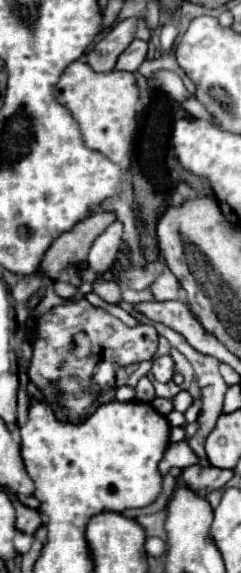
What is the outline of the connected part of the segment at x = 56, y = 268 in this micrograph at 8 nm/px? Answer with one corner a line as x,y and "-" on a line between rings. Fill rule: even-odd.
115,211
93,213
87,219
79,221
69,233
63,233
45,253
41,261
41,271
45,271
53,281
59,279
59,271
63,271
69,263
85,261
93,241
117,219

